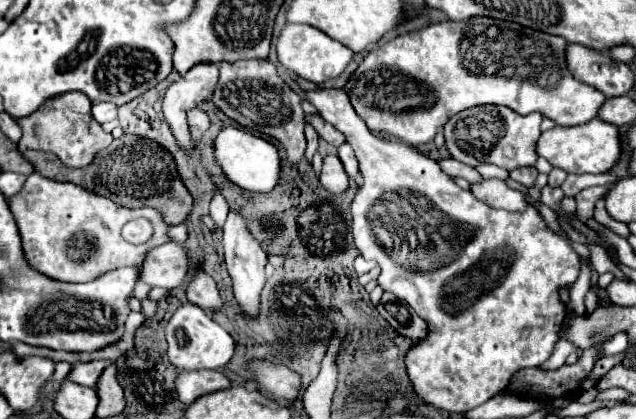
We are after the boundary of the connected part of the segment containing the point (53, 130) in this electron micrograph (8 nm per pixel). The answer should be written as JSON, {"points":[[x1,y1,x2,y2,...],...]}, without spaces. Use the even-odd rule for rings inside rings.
{"points":[[63,93,51,101,45,101,37,113,23,117,17,121,23,129,23,137,19,141,19,151,41,149,55,153,67,167,87,167,95,153,109,147,113,137,105,133,99,123,95,123,91,115,91,101,83,93],[45,145,45,147,41,147]]}

